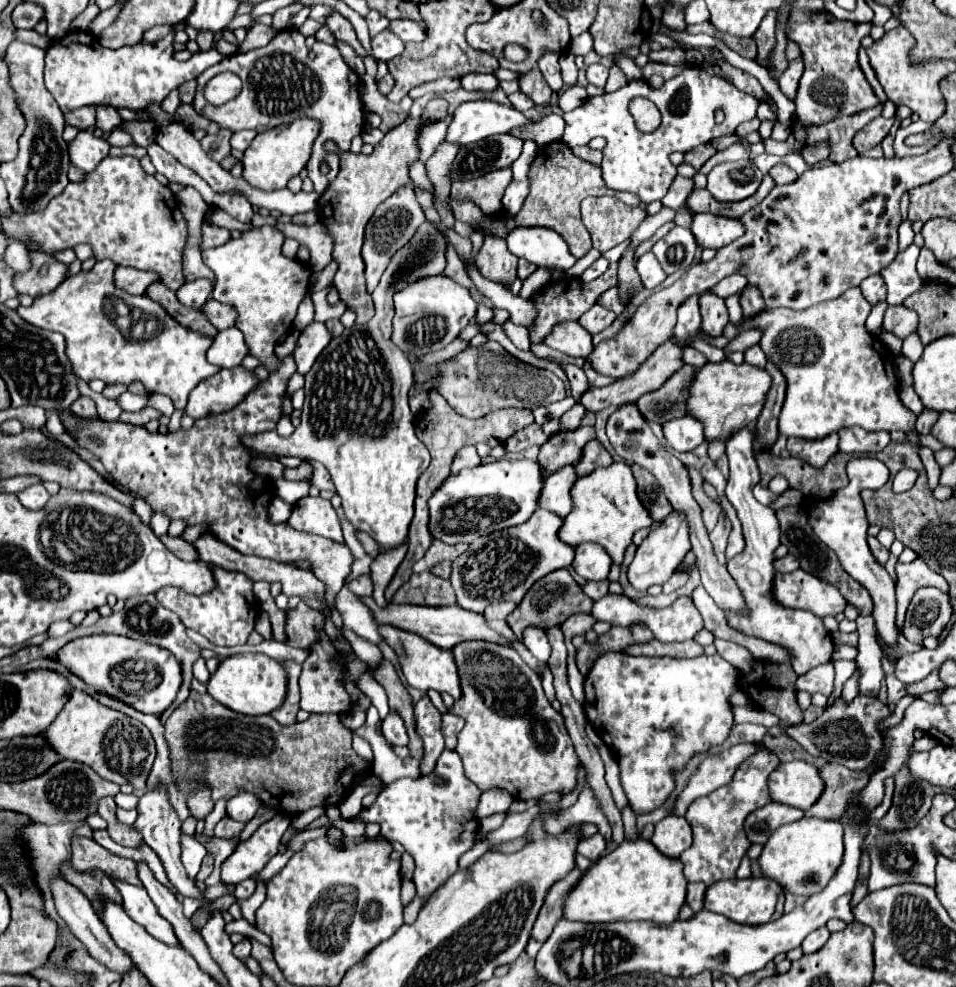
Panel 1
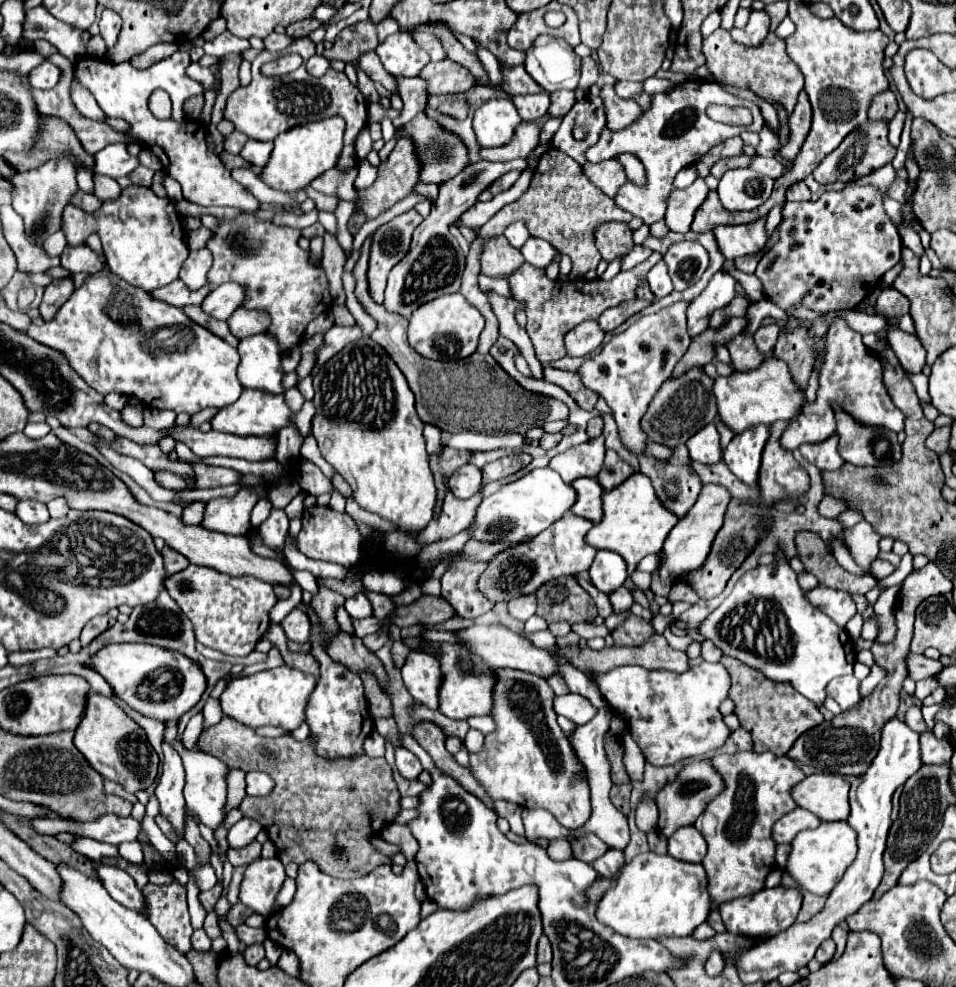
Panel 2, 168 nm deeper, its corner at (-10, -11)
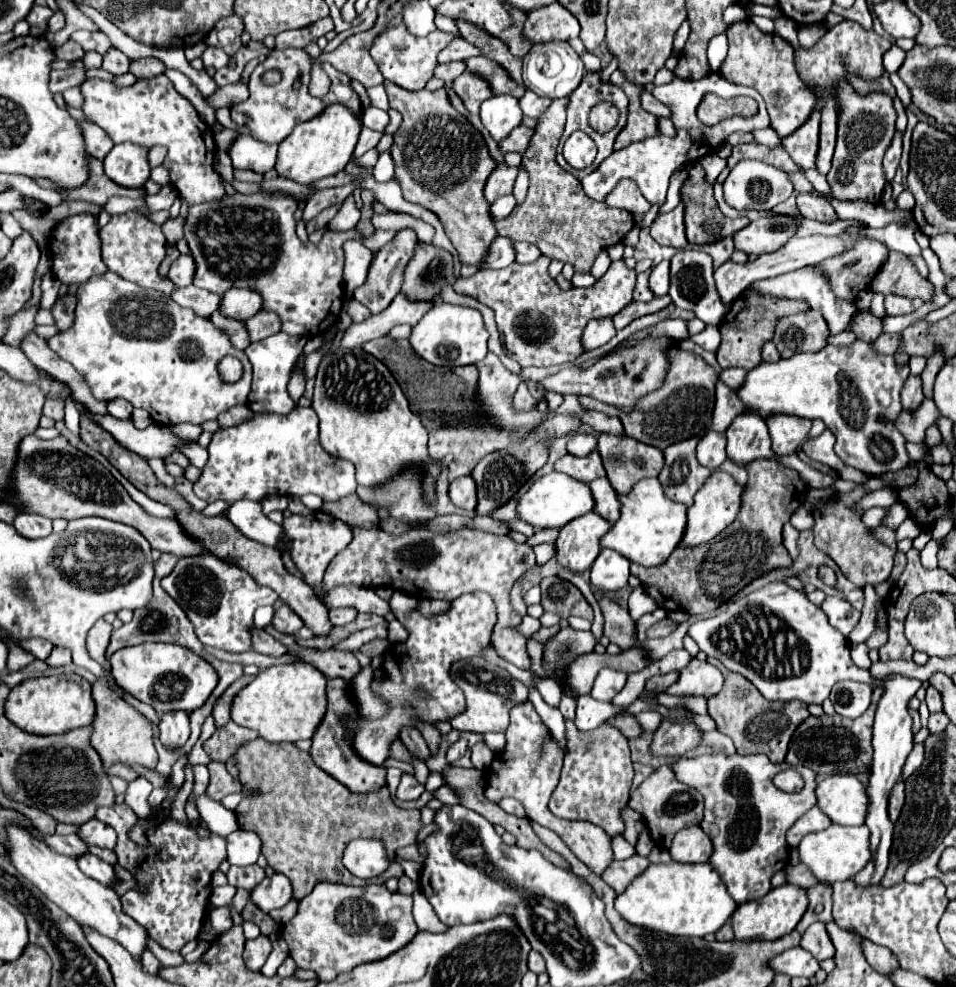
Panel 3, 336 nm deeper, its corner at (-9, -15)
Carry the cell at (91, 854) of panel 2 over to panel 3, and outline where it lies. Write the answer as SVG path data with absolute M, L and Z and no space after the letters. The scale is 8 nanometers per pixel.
M43 833L43 841L51 849L55 849L55 851L59 851L63 855L69 855L73 859L77 859L77 855L83 855L87 851L85 843L77 835L57 835L57 833L47 835L47 833Z

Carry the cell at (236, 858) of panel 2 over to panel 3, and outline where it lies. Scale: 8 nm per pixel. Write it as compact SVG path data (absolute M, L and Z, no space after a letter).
M253 865L253 867L231 867L229 873L227 873L227 879L229 879L229 885L235 885L235 887L241 887L245 891L253 891L265 877L265 871L259 867L259 865Z

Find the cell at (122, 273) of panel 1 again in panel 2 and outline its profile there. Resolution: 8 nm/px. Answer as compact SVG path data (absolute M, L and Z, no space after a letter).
M180 279L164 285L164 287L158 287L154 291L150 291L150 297L152 299L158 299L158 301L164 301L168 305L174 305L174 307L184 307L184 305L200 305L202 299L208 295L212 287L206 285L198 291L192 291L188 289Z

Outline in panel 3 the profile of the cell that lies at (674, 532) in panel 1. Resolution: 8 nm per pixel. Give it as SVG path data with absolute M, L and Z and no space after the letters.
M723 471L711 473L711 477L697 491L695 503L689 507L687 531L685 531L685 537L683 537L681 545L695 547L697 543L707 543L717 533L721 533L729 523L733 523L739 509L741 509L741 495L743 495L743 487L737 485L737 481L729 473L723 473Z

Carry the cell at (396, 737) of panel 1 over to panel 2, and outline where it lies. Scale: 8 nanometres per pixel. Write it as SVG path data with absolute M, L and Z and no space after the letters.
M396 747L394 755L396 755L396 767L402 773L402 777L416 779L420 775L422 765L420 765L420 759L412 751L408 751L404 747Z

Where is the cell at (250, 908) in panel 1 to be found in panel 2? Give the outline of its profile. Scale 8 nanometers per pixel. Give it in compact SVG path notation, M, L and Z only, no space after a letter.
M267 938L264 941L264 948L267 959L270 961L272 966L277 965L277 962L283 952L283 947L280 947L277 943Z

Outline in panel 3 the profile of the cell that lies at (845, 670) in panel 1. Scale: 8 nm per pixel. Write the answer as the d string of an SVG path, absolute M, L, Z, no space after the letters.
M857 643L857 645L851 645L851 657L853 657L853 661L859 665L859 667L865 667L865 669L869 669L871 667L871 661L869 661L869 657L867 657L867 645L865 643Z

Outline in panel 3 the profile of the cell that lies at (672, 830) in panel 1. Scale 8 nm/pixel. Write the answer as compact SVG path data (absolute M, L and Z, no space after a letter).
M691 825L675 835L669 853L673 861L705 863L713 853L713 843L711 837L699 825Z

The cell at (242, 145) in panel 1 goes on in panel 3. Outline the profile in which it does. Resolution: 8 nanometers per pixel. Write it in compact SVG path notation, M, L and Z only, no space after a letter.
M237 135L227 149L233 169L251 169L255 173L267 173L275 167L277 145L267 145L259 139Z

